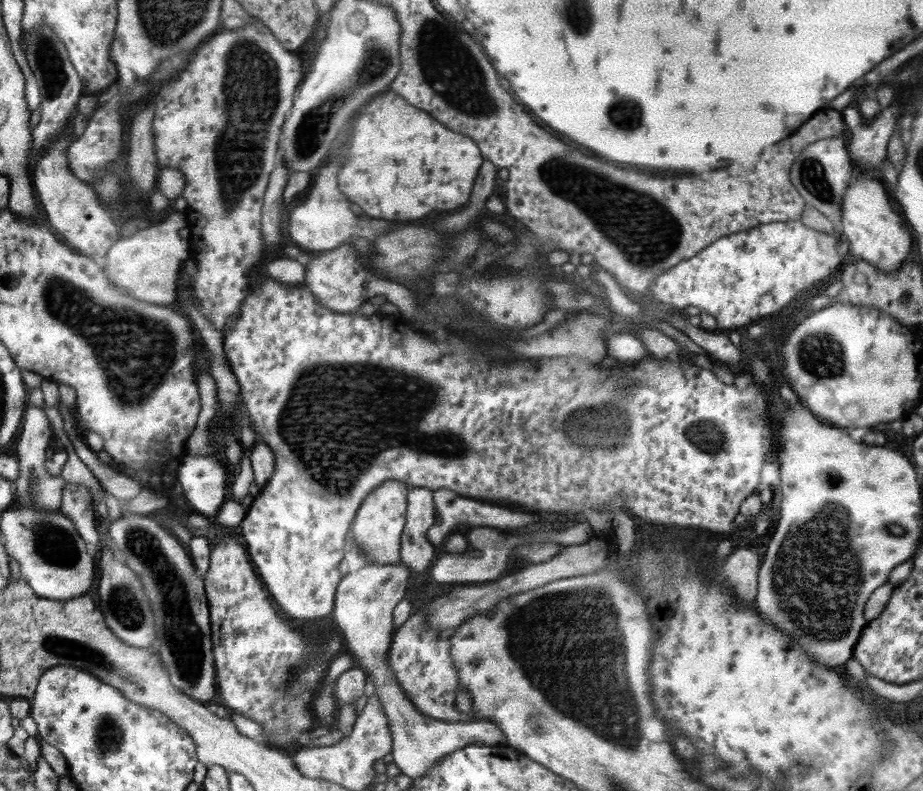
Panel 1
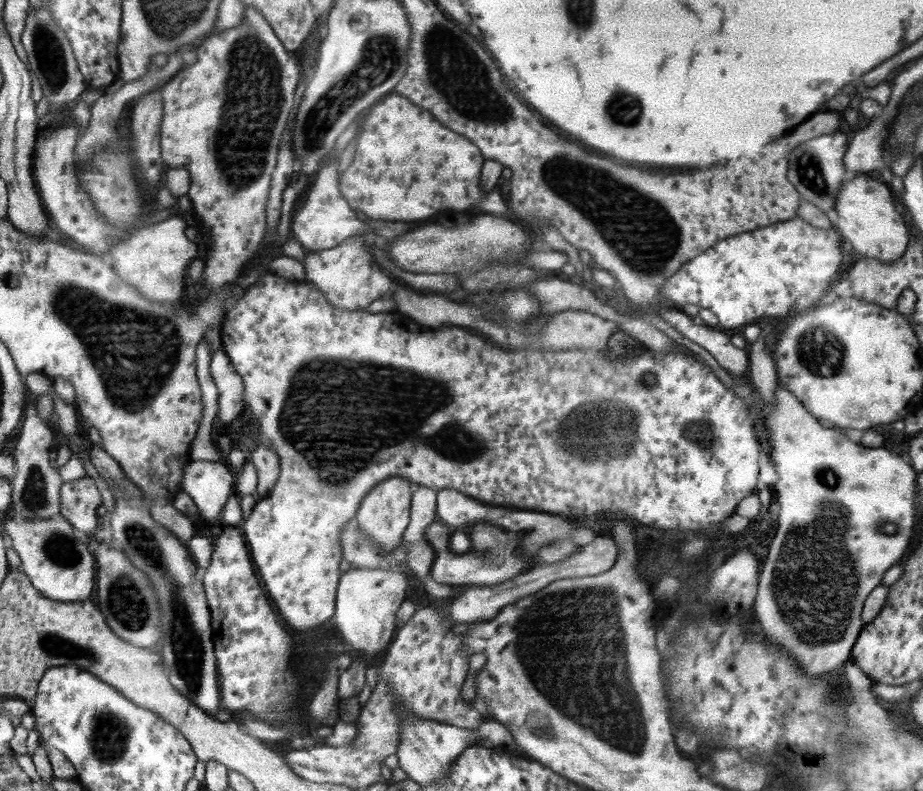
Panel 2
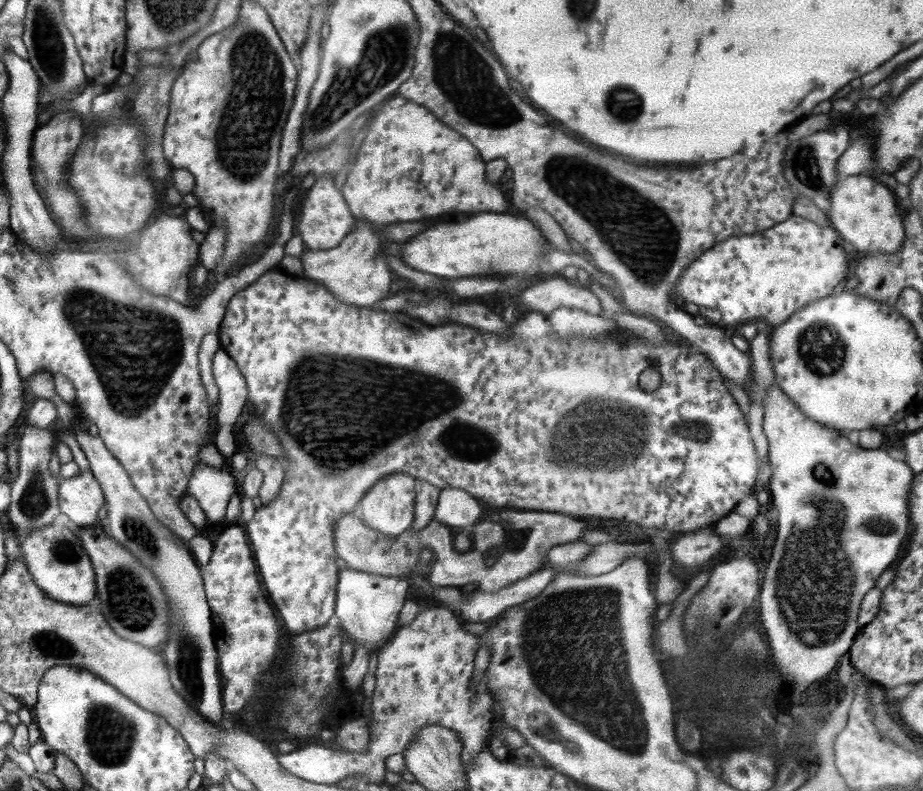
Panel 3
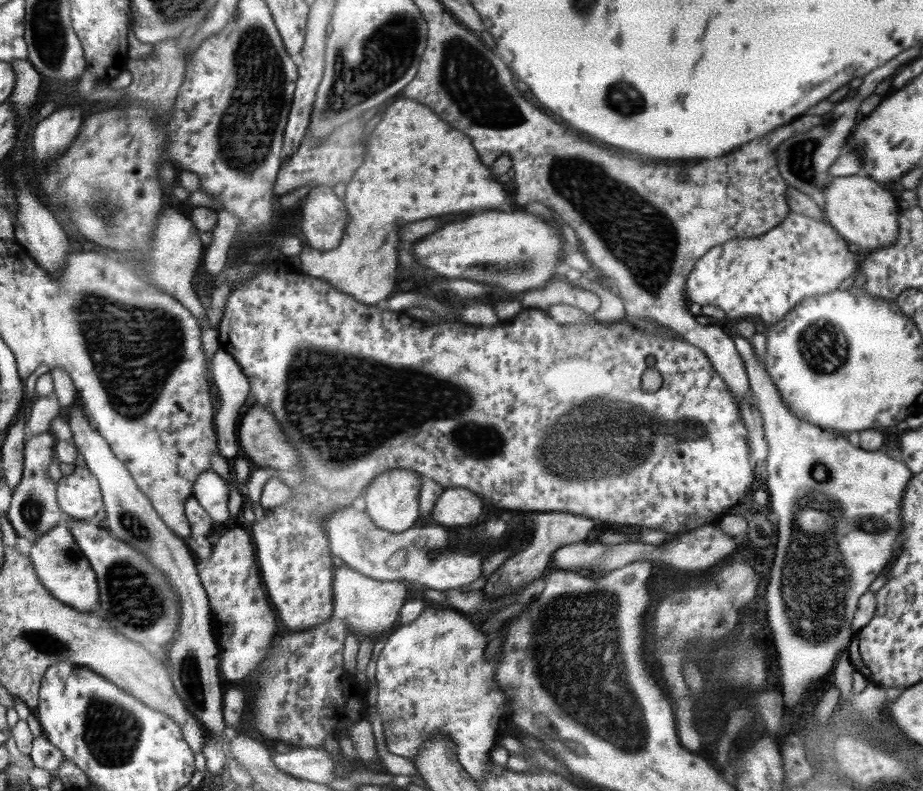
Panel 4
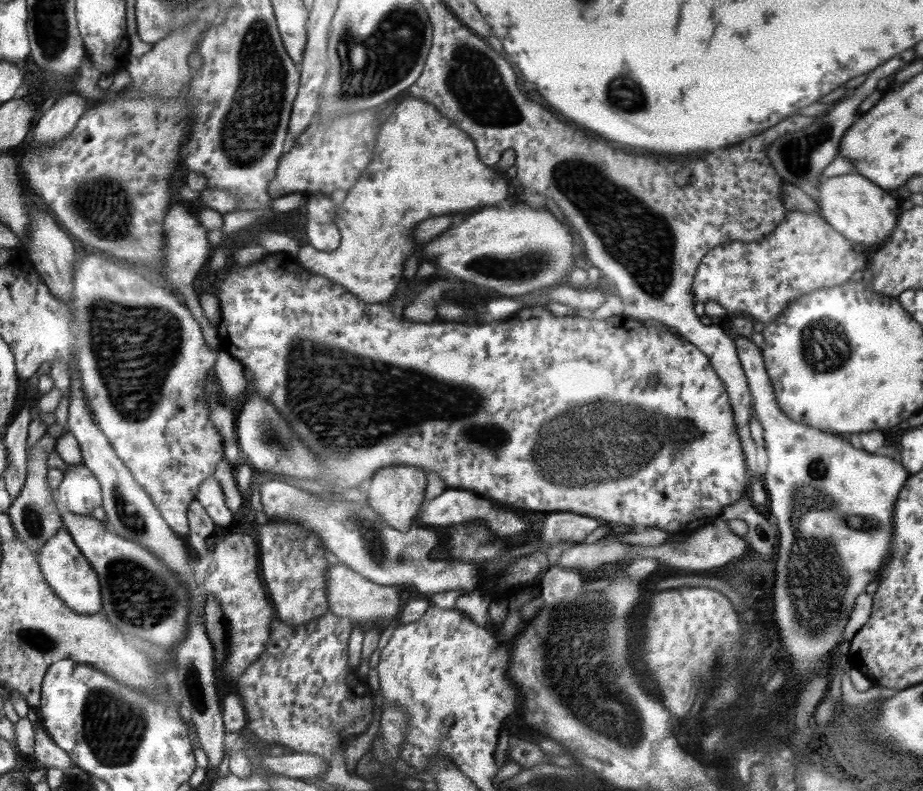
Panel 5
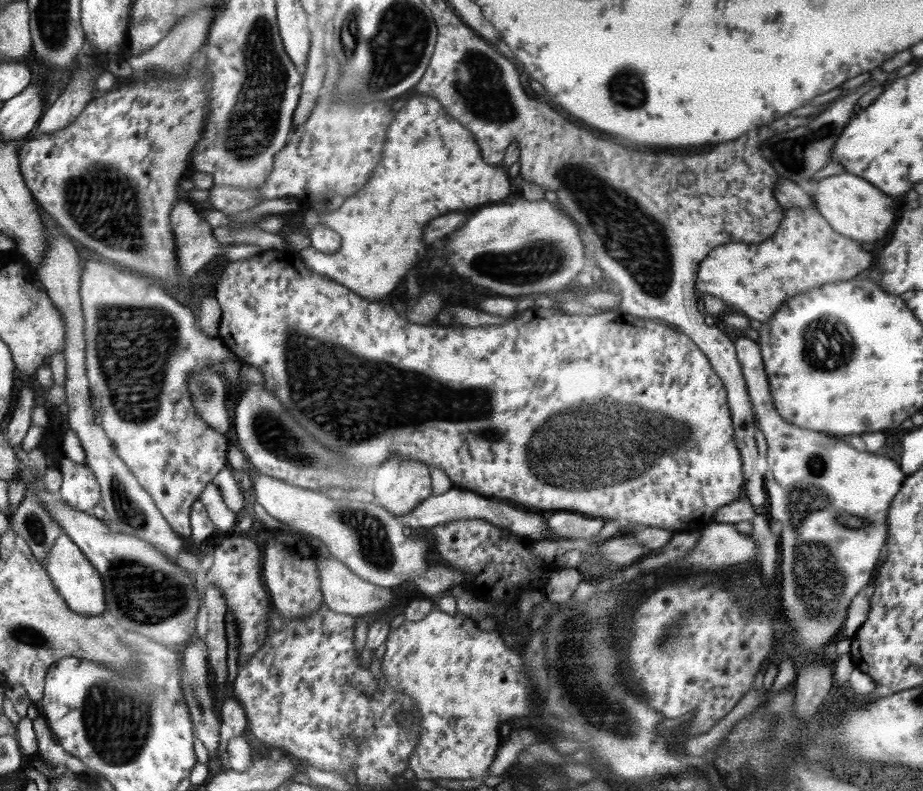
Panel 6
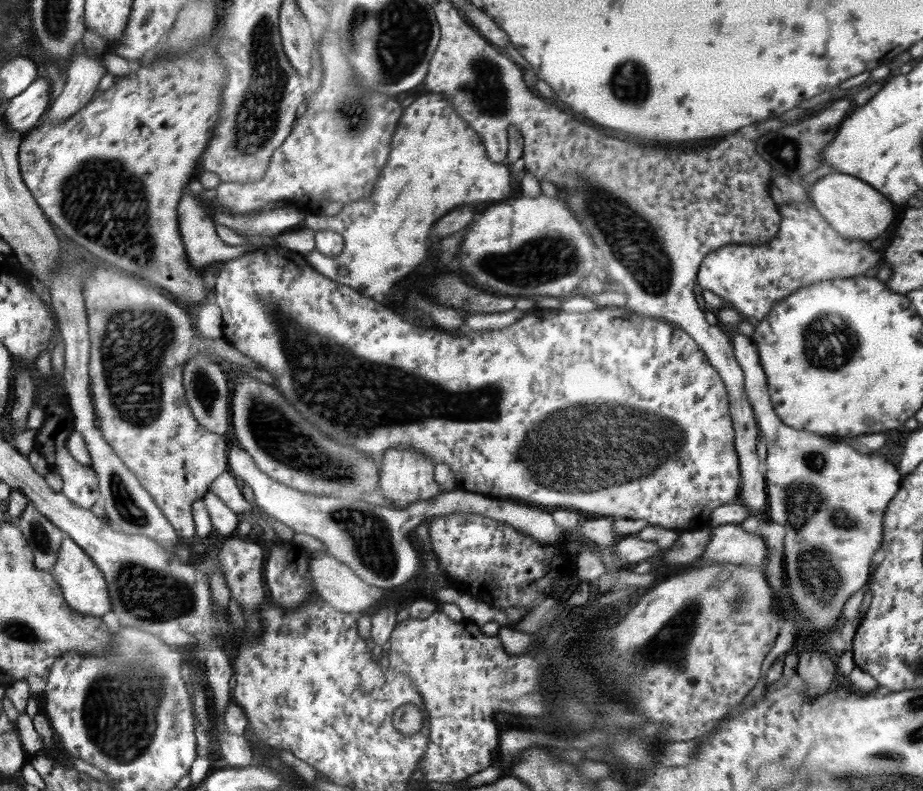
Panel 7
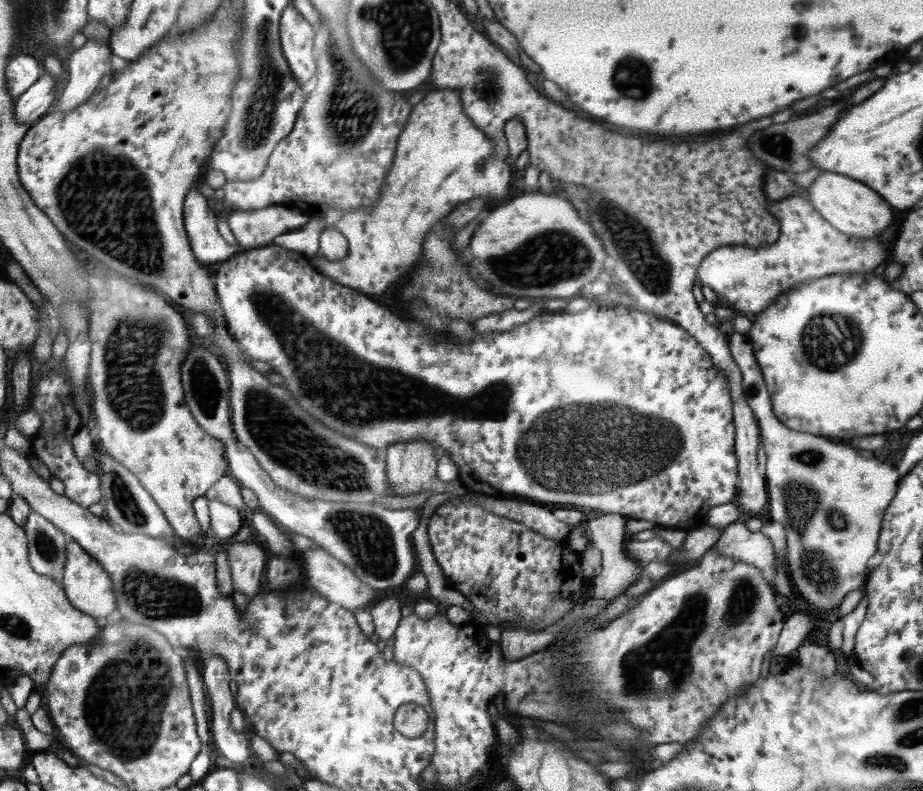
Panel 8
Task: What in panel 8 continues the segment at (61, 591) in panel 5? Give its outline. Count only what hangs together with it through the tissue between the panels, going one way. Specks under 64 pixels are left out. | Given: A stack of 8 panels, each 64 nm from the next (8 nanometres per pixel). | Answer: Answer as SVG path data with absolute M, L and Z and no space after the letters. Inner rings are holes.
M67 541L66 564L63 568L61 584L64 587L67 599L80 612L93 616L96 619L106 618L117 609L114 589L109 574L102 565L90 556L77 542Z

